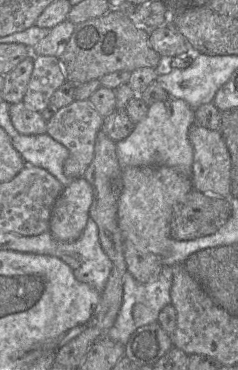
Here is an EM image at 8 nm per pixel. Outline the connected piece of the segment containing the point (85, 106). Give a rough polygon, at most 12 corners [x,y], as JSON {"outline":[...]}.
{"outline":[[89,100],[58,109],[46,134],[69,155],[64,175],[81,178],[104,117]]}

